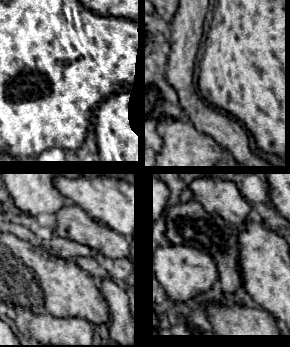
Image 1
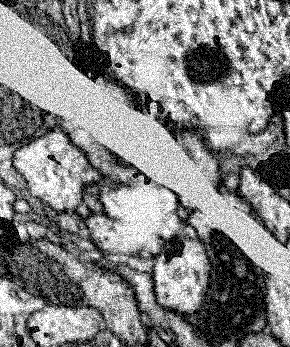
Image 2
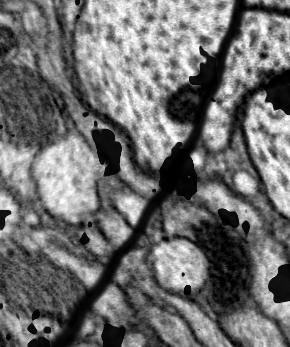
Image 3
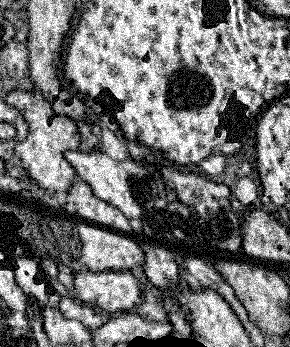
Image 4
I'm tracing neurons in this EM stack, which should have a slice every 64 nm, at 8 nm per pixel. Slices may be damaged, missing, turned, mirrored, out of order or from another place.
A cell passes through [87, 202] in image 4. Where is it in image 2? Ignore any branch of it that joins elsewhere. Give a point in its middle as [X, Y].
[112, 237]

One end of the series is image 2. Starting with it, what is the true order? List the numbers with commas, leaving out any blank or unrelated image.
2, 3, 1, 4

